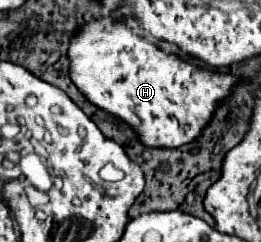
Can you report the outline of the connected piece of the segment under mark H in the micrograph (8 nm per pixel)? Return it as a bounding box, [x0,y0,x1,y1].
[68,16,240,148]

